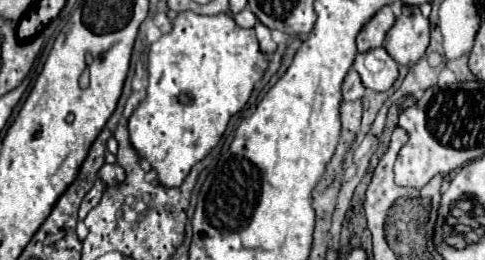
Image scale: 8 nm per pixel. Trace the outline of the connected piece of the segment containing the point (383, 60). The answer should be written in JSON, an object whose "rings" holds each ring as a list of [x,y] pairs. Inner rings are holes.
{"rings":[[[384,48],[358,54],[352,68],[360,74],[362,84],[374,92],[390,90],[398,78],[398,64],[388,56]]]}

